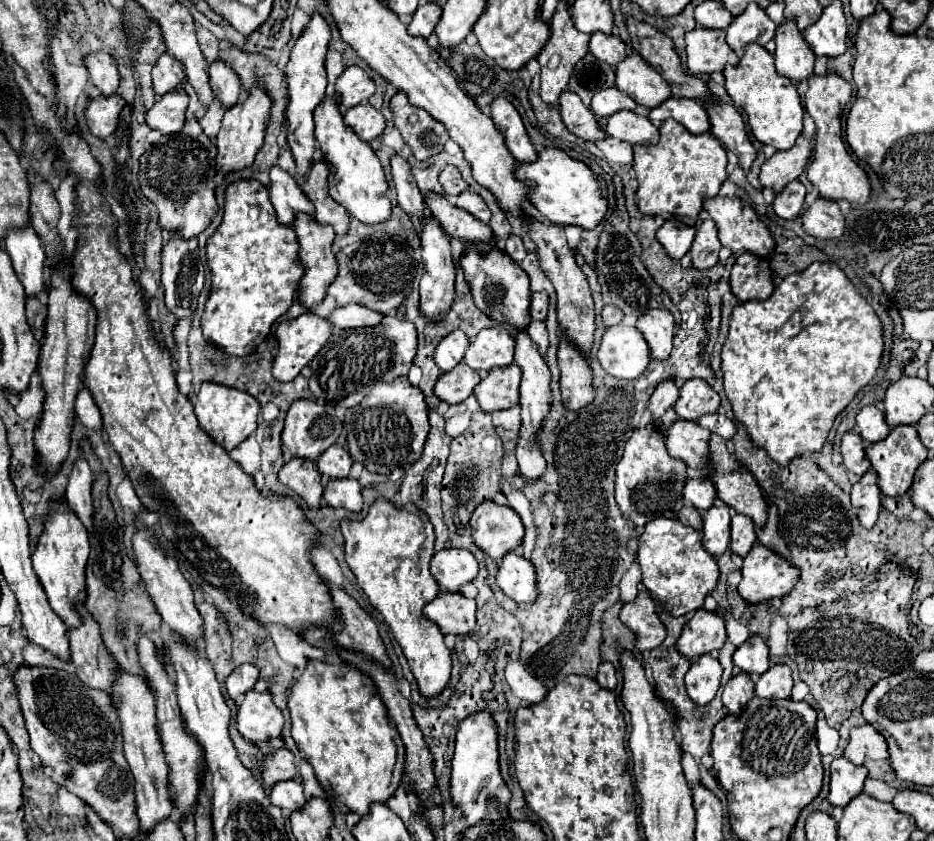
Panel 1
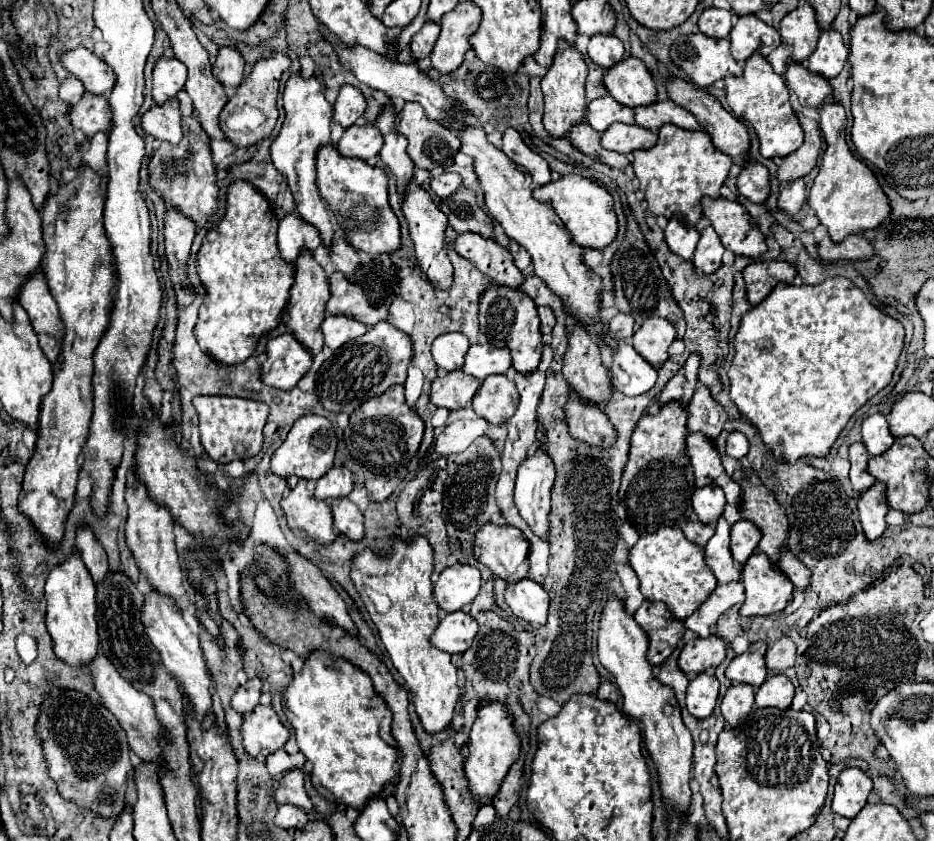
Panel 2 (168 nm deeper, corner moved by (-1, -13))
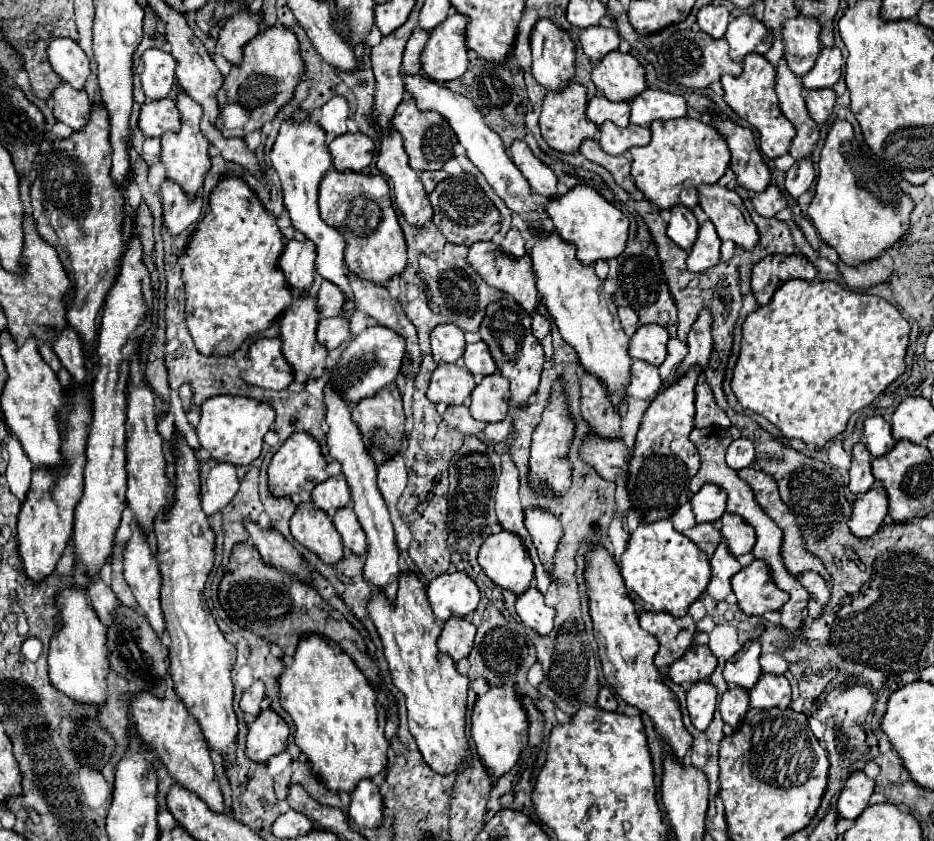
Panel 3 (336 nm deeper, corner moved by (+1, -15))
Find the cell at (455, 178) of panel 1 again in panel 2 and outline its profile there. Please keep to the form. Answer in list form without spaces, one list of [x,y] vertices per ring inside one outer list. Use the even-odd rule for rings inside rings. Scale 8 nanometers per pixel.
[[[451,172],[451,174],[437,174],[431,178],[431,188],[439,198],[449,198],[449,194],[453,194],[455,190],[459,190],[461,186],[461,176]]]

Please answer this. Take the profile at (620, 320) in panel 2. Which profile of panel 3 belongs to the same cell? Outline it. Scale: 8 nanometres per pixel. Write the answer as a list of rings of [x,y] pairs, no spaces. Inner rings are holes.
[[[621,306],[621,308],[617,308],[617,310],[619,310],[619,318],[621,318],[621,326],[623,326],[625,334],[627,334],[627,336],[633,336],[633,334],[637,332],[637,328],[639,328],[639,318],[637,318],[637,314],[635,314],[631,308],[627,308],[627,306]]]

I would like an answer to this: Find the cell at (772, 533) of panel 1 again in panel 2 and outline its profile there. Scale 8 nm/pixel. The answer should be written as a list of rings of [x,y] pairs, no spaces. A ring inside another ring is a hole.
[[[783,548],[779,554],[779,560],[775,562],[777,568],[795,584],[799,592],[803,592],[809,586],[809,570],[787,550]]]

